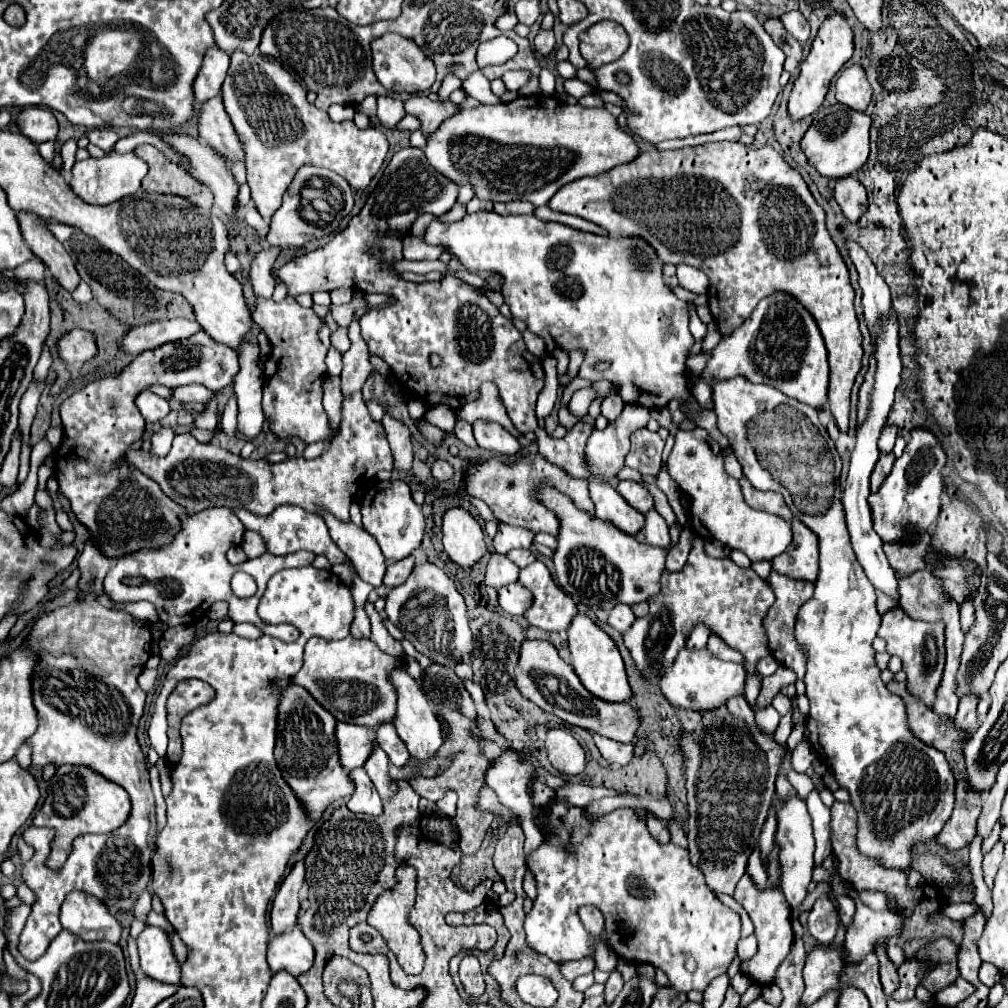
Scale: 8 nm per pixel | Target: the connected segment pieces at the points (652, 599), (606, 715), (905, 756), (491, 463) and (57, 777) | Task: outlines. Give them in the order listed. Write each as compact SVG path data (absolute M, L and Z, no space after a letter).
M697 536L693 540L692 549L683 570L681 572L667 572L667 570L663 572L661 592L655 596L649 596L649 600L647 600L649 602L649 616L637 618L631 624L631 628L623 634L625 646L629 648L631 656L635 658L635 664L643 672L643 676L647 680L657 680L661 670L671 666L671 662L675 660L681 646L685 646L685 640L689 638L691 630L699 622L705 622L711 632L719 634L729 646L733 646L735 650L739 650L745 656L745 670L749 674L757 674L757 670L755 670L757 660L763 656L769 656L767 636L763 630L763 618L765 618L765 612L769 610L769 606L773 604L773 600L775 600L775 596L773 596L771 588L767 586L767 582L761 580L751 568L739 568L729 558L707 556L703 547L703 539Z
M523 640L521 652L519 652L519 664L515 670L515 686L517 690L531 702L535 702L539 708L543 708L549 714L555 714L563 722L569 722L573 726L585 728L589 732L607 736L617 742L633 742L635 734L641 726L641 718L633 706L627 702L621 704L605 704L603 700L597 700L593 694L589 694L583 684L579 682L577 674L573 672L573 666L561 660L557 654L557 648L545 640Z
M737 376L729 382L713 384L713 404L719 430L729 438L729 444L743 468L743 476L757 490L781 492L791 512L819 538L821 558L815 596L809 600L809 604L803 604L795 624L795 636L799 644L807 648L809 656L807 674L803 680L811 704L807 716L807 726L811 732L809 742L835 772L839 786L847 788L851 794L851 804L857 808L859 816L859 850L867 856L881 858L885 866L907 870L913 846L925 838L937 836L949 820L955 804L955 776L943 752L913 736L907 724L905 702L887 690L885 682L881 680L881 670L877 668L873 650L881 616L875 608L875 588L867 580L849 544L845 512L841 512L841 486L835 472L835 464L841 464L841 458L837 456L835 444L829 438L825 426L819 422L817 410L777 392L775 388L765 384L749 384L745 378Z
M531 452L527 456L519 456L513 464L505 464L499 458L491 456L489 460L483 462L467 462L463 466L463 490L475 498L481 498L487 502L487 506L493 510L495 518L505 524L529 528L533 532L547 532L547 534L557 534L557 518L553 518L553 512L547 512L543 504L535 504L531 490L537 480L549 480L557 490L565 492L571 500L575 500L577 508L589 508L593 512L593 502L589 500L589 490L587 490L587 480L583 478L573 478L553 462L545 460L539 452Z
M73 764L59 766L57 772L53 774L53 778L49 780L45 802L33 818L33 826L47 826L47 828L55 830L55 840L51 842L51 852L49 852L49 858L45 864L53 870L61 868L61 864L69 856L71 842L79 834L89 834L89 832L107 834L107 832L119 828L127 820L129 808L131 808L131 804L129 804L127 792L119 784L115 784L115 782L107 780L105 776L101 776L99 772L95 772L93 768L73 766Z

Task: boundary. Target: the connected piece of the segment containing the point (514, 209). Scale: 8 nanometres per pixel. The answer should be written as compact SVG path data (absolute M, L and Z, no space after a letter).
M485 202L487 210L499 214L533 214L535 206L529 202Z

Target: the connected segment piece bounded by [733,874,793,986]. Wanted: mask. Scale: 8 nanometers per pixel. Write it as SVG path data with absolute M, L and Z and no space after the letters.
M745 874L735 892L733 892L733 898L745 908L745 912L749 914L753 926L755 926L755 936L757 936L757 942L759 942L759 952L751 958L751 960L745 960L741 964L741 972L745 972L755 984L759 986L767 986L775 980L775 972L777 972L777 966L785 960L785 956L789 954L789 948L793 944L793 930L791 930L791 908L783 896L781 890L775 890L775 888L767 888L763 892L759 892L751 878Z

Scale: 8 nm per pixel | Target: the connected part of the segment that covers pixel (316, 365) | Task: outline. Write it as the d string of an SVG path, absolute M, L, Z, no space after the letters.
M287 296L281 304L273 302L271 298L259 298L253 320L263 328L273 348L267 356L263 372L263 414L269 422L269 430L279 440L286 441L293 436L299 436L305 444L313 444L327 438L331 430L321 404L321 384L327 376L327 348L319 340L319 330L325 326L325 320L319 318L313 308L299 306L291 296Z

